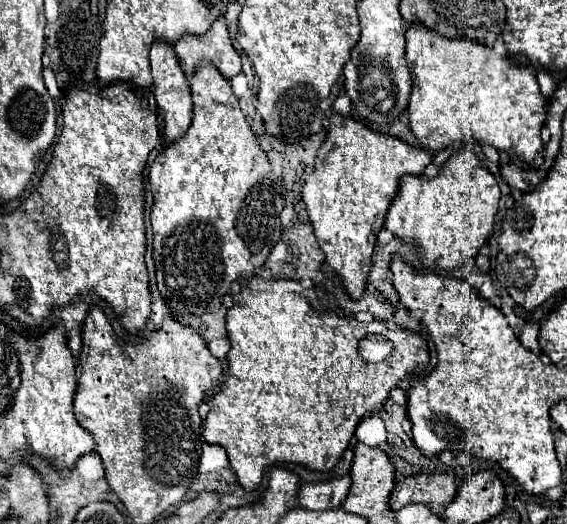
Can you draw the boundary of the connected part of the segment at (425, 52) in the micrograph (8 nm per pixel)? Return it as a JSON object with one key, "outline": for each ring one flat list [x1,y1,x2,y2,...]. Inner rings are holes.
{"outline":[[410,26,406,30,406,60,414,80,408,104,410,128,424,148,442,150,450,142,460,142,462,136,472,136,480,144,490,144,524,162,532,162,542,150,540,130,546,120,546,98,540,94,532,66,522,66,510,56,498,56,492,48,468,42,468,38,440,38,440,34,424,30,424,26]]}

